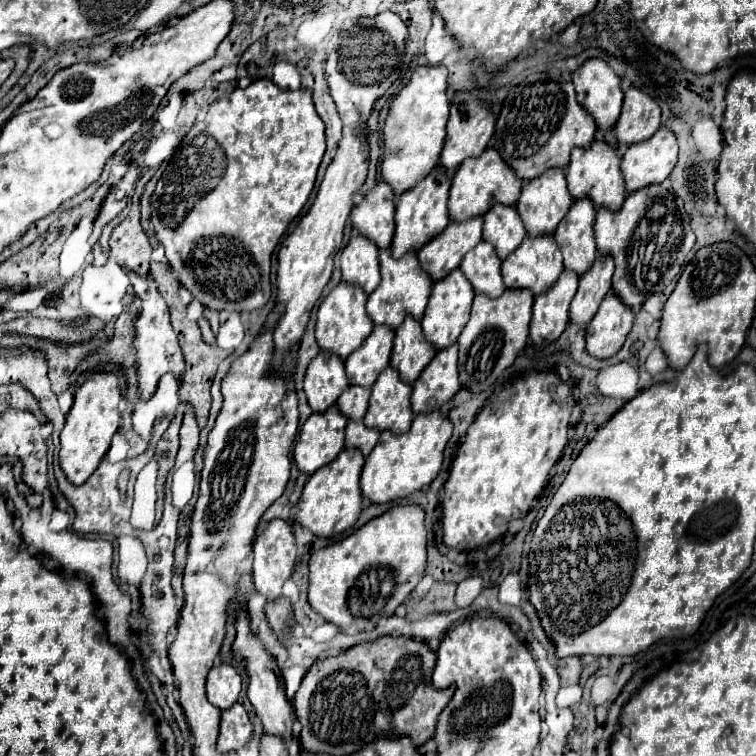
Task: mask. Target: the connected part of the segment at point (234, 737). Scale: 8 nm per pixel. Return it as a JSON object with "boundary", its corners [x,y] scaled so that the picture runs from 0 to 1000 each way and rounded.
{"boundary":[[[308,931],[303,939],[292,942],[292,966],[287,976],[287,992],[290,995],[316,992],[332,974],[332,966],[335,960],[327,939],[319,931]]]}

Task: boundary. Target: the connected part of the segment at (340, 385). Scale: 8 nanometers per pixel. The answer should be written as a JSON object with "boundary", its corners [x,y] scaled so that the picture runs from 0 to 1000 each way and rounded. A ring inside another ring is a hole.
{"boundary":[[[425,466],[406,487],[401,516],[406,521],[406,532],[414,545],[430,545],[438,540],[448,521],[459,516],[462,505],[456,497],[454,479],[443,468]]]}

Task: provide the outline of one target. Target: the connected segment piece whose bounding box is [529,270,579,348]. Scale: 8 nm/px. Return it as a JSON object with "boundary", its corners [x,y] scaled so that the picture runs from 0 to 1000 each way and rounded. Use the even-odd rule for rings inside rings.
{"boundary":[[[747,357],[721,389],[708,394],[700,447],[710,460],[734,452],[750,434],[753,402],[763,386],[763,373],[761,360]]]}

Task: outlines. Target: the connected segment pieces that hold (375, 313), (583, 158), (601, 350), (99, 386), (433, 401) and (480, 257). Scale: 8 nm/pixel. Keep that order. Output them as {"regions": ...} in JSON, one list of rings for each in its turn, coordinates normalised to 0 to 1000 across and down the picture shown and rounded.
{"regions":[[[[509,328],[509,331],[501,331],[501,344],[504,344],[504,376],[485,394],[485,415],[491,418],[493,429],[525,434],[536,423],[536,418],[544,418],[546,423],[560,421],[560,410],[565,405],[573,373],[557,357],[552,336],[538,333],[533,341],[522,344],[517,339],[517,331]]],[[[787,188],[784,196],[776,196],[776,198],[761,196],[755,201],[750,246],[758,262],[771,262],[771,257],[776,257],[776,262],[787,265],[787,272],[808,272],[808,278],[819,278],[819,272],[824,270],[824,262],[829,259],[827,238],[821,230],[821,212],[808,193],[795,188]]],[[[806,386],[798,394],[787,421],[776,431],[776,466],[795,476],[816,468],[827,455],[827,447],[837,431],[837,421],[840,418],[832,405],[827,405],[819,394],[813,394],[811,386]]],[[[126,495],[99,519],[99,534],[89,548],[86,566],[81,571],[78,614],[94,640],[110,640],[131,616],[147,590],[147,579],[157,566],[157,532],[160,519],[152,495]]],[[[594,458],[575,468],[570,481],[554,495],[554,500],[546,505],[546,521],[544,521],[544,542],[546,548],[567,548],[570,542],[581,542],[589,532],[594,532],[604,519],[610,516],[607,500],[604,500],[604,458]]],[[[634,320],[615,336],[607,357],[620,368],[628,389],[657,394],[668,386],[663,370],[663,344],[647,320]]]]}

